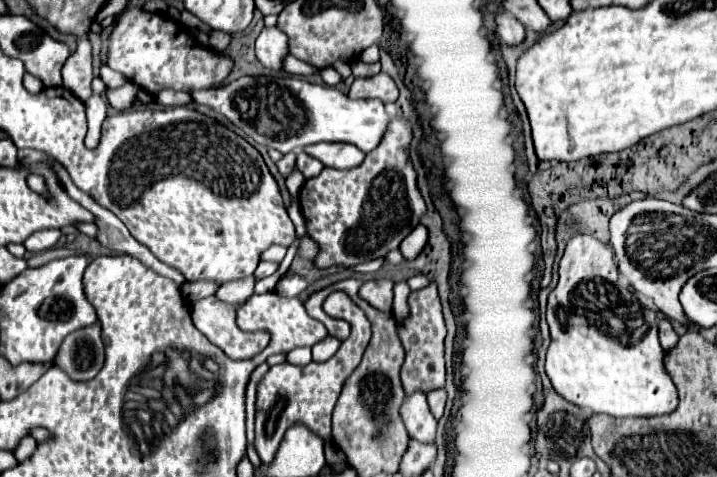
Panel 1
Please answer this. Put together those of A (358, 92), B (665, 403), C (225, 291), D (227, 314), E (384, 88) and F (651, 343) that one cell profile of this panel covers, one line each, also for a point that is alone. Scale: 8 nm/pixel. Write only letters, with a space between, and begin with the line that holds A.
A E
B F
C
D

